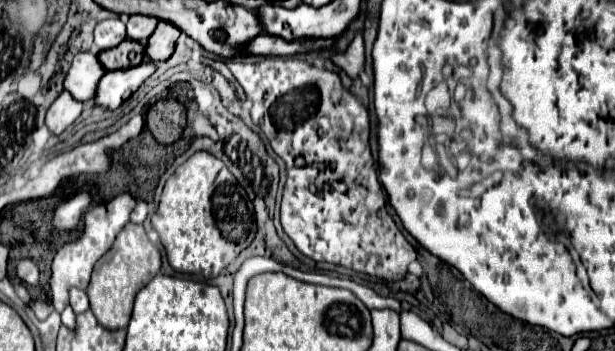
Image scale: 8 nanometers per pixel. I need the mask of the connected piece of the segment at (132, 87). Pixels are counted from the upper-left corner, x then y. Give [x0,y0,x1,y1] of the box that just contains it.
[93,61,155,111]

